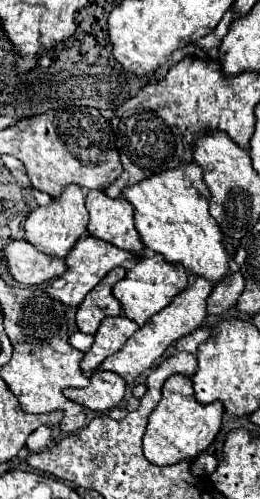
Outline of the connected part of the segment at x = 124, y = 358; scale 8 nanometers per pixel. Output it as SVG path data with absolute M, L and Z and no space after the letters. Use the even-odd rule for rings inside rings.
M194 277L192 285L188 285L180 295L174 297L174 301L166 309L162 309L144 327L140 327L126 341L126 345L124 345L122 351L118 351L110 359L102 361L100 369L118 373L126 383L134 383L146 369L150 369L162 357L162 353L168 349L168 345L172 345L176 339L188 335L190 331L194 331L194 329L198 329L202 325L204 315L206 315L206 297L210 295L212 287L214 285L210 285L210 281L206 281L202 277Z

